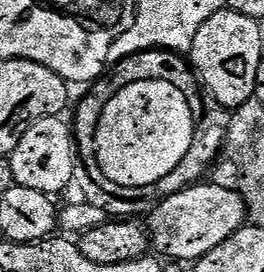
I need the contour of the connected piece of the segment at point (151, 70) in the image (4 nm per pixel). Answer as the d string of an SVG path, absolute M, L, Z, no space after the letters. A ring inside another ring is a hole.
M157 49L154 51L139 51L122 61L111 64L104 74L87 88L88 91L80 99L76 107L76 123L74 122L74 134L76 137L76 150L79 162L88 170L88 175L98 181L104 179L102 169L98 165L98 149L96 148L96 130L100 124L102 113L106 109L108 101L115 97L119 91L134 85L138 81L166 81L166 85L174 85L182 89L187 88L188 74L193 74L194 68L187 58L179 51Z

